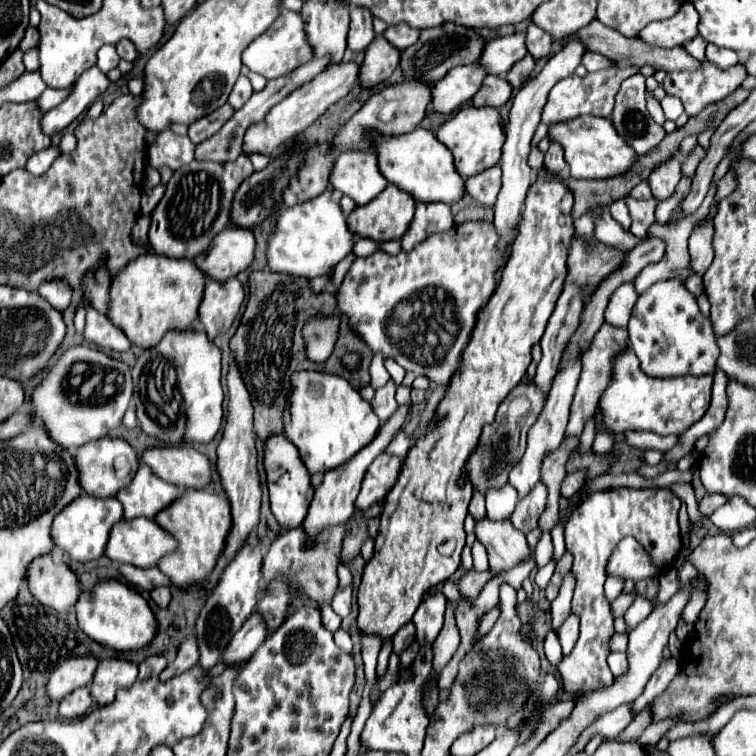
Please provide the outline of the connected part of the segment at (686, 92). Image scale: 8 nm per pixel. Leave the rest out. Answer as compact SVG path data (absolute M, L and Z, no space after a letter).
M703 62L697 70L669 72L663 80L663 88L669 96L675 96L683 102L683 108L689 116L695 116L695 114L699 114L699 110L703 110L703 106L709 106L711 102L719 102L719 100L727 98L733 90L737 90L745 82L747 76L749 76L749 72L743 64L735 64L727 70L721 70L719 66L715 66L711 62Z

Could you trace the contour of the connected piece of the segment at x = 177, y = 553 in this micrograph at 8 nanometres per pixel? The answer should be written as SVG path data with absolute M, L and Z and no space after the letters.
M187 488L175 502L155 516L155 522L177 540L177 548L165 554L157 566L175 586L185 586L193 580L203 580L213 570L217 556L223 550L227 530L231 528L231 508L223 494Z

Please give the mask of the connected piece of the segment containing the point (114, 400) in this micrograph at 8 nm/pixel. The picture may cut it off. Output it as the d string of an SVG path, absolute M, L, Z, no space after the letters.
M71 346L33 388L29 398L31 418L33 424L43 424L55 444L73 454L79 446L107 436L109 430L121 424L131 394L131 368L127 364L109 358L97 348Z

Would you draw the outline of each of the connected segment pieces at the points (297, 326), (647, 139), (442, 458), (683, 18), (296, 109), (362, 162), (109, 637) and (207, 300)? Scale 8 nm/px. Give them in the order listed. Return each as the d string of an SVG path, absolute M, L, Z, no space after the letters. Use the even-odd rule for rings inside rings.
M255 270L249 274L249 298L247 298L247 306L241 316L239 328L237 328L235 336L231 338L231 356L235 358L241 378L251 394L251 402L253 402L253 410L255 410L255 432L261 440L265 440L271 434L283 432L281 414L287 406L287 398L291 392L291 382L289 382L291 372L323 370L323 372L333 372L333 374L345 376L355 390L369 386L367 372L369 372L373 352L363 342L363 338L359 338L351 330L347 318L341 318L339 340L335 344L333 356L325 364L313 364L307 360L303 340L301 340L301 326L315 312L341 314L341 310L337 306L337 296L331 292L315 294L309 288L309 280L301 278L301 276L295 278L291 274L279 274L279 272L269 272L269 270ZM349 350L357 350L363 354L363 364L361 364L359 374L347 374L339 362L339 358Z
M635 74L627 78L617 92L615 108L611 114L611 124L617 134L631 146L637 154L645 154L655 148L659 140L665 138L663 126L657 126L645 108L645 78Z
M545 170L539 172L539 178L531 184L525 208L519 224L517 238L511 248L511 256L501 272L499 284L491 296L491 300L479 310L475 330L471 334L469 344L463 350L461 366L453 374L449 388L443 400L437 406L435 418L431 426L427 426L427 434L423 434L405 456L401 474L385 498L383 514L381 514L381 530L375 540L373 558L365 564L363 580L357 594L359 616L357 628L365 636L393 638L401 626L411 622L419 602L423 596L433 590L437 584L443 584L461 564L461 550L465 546L465 530L463 520L467 516L467 506L471 500L471 484L459 488L457 480L461 478L463 462L467 462L467 454L471 454L471 446L479 442L479 434L485 424L491 424L495 412L503 398L521 382L531 364L531 346L537 344L543 336L547 318L555 310L555 302L563 290L563 278L567 276L567 250L573 236L571 230L571 206L573 194L563 186L559 176L551 176ZM445 542L455 542L453 550L439 550Z
M691 2L681 4L681 8L673 18L651 22L647 28L639 32L641 40L655 46L665 46L665 48L683 46L695 36L697 36L697 14Z
M337 62L331 64L323 70L323 74L319 74L319 78L313 78L311 82L307 82L307 86L301 86L299 90L295 90L293 94L289 94L283 102L275 104L267 116L261 122L255 122L247 132L245 132L245 140L243 140L243 152L245 154L273 154L277 148L281 148L285 142L293 140L297 134L301 134L307 126L311 126L331 104L335 104L335 96L333 92L339 96L337 100L341 100L341 88L343 88L343 96L349 94L349 90L357 84L359 80L359 70L361 66L355 62Z
M343 150L331 172L331 186L363 206L371 202L389 182L379 174L377 156L369 150Z
M103 580L93 588L83 590L77 604L77 622L79 628L93 640L115 650L137 650L147 646L155 636L155 616L149 608L149 602L131 586L119 580Z
M229 278L225 282L207 280L197 320L211 340L229 330L243 300L245 300L245 290L237 278Z

